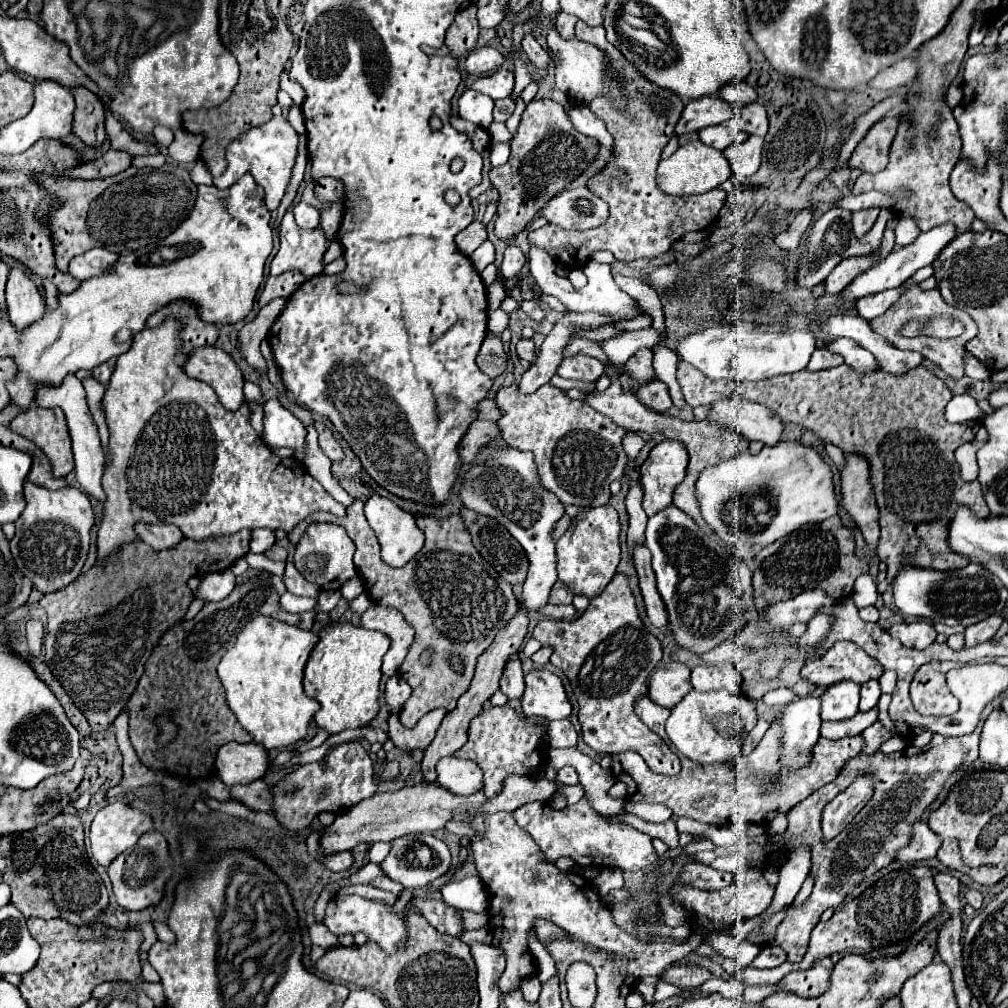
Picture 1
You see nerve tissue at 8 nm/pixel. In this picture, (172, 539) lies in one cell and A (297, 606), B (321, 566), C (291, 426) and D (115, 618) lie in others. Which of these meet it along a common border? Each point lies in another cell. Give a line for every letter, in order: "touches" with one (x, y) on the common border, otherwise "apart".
A: apart
B: apart
C: apart
D: touches (160, 550)

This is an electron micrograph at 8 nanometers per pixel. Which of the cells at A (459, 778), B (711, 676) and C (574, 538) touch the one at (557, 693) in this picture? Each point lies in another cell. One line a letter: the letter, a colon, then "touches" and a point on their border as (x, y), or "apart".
A: apart
B: apart
C: apart

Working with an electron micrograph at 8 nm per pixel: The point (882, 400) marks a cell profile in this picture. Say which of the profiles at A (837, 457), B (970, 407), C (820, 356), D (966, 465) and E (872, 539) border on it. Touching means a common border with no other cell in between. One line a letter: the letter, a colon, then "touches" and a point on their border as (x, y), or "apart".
A: touches (836, 446)
B: touches (955, 422)
C: touches (824, 370)
D: touches (958, 465)
E: touches (872, 492)

